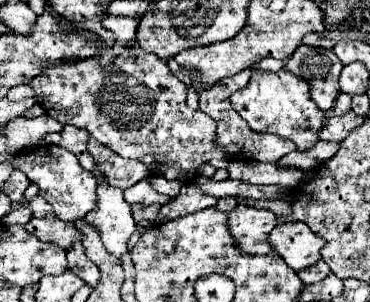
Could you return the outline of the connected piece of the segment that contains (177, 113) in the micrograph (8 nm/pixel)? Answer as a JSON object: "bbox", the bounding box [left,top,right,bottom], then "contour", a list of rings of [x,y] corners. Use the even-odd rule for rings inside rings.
{"bbox":[31,16,231,184],"contour":[[[109,16],[103,24],[117,36],[117,44],[113,48],[103,48],[101,56],[93,56],[81,62],[61,62],[33,78],[31,86],[35,90],[35,100],[45,108],[45,112],[61,124],[71,124],[87,130],[93,138],[97,138],[97,142],[111,148],[115,154],[143,162],[153,176],[189,184],[199,174],[199,166],[205,162],[215,168],[225,168],[231,158],[215,144],[217,126],[207,114],[191,110],[185,104],[187,86],[171,74],[165,62],[153,58],[153,54],[145,54],[141,48],[125,48],[125,42],[135,38],[137,20]]]}

